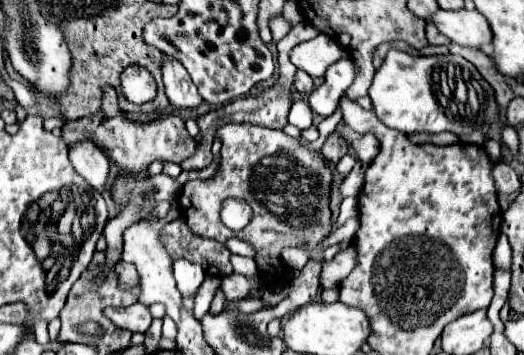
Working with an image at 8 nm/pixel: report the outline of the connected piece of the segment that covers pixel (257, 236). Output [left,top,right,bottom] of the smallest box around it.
[179,124,333,278]

